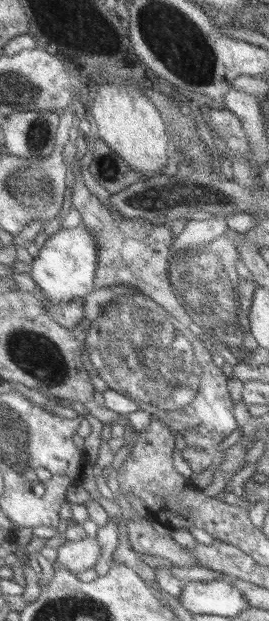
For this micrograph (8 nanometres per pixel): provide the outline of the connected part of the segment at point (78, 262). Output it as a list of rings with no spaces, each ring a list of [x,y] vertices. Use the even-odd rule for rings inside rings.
[[[83,226],[60,228],[48,237],[37,255],[29,262],[32,280],[45,298],[63,303],[76,297],[85,297],[96,286],[93,284],[96,266],[96,245],[93,234]]]

